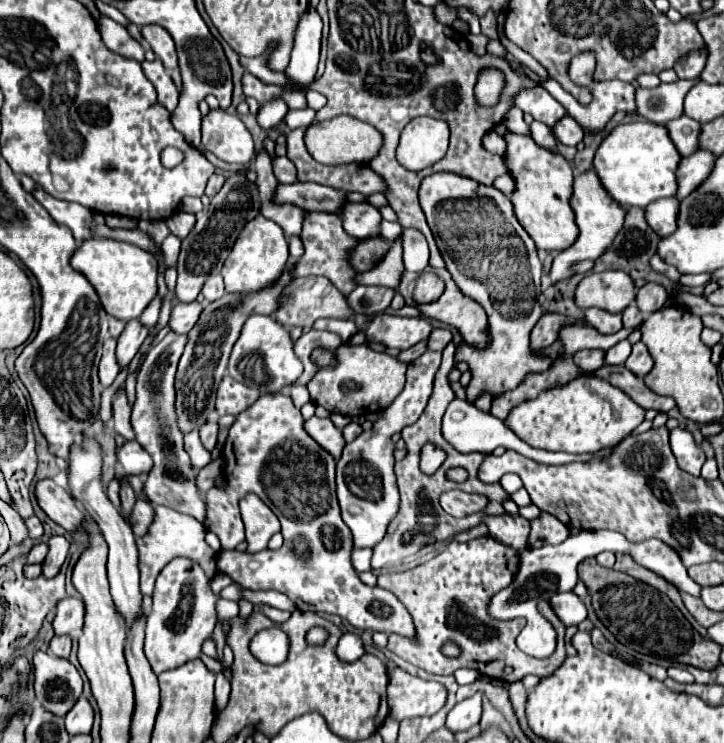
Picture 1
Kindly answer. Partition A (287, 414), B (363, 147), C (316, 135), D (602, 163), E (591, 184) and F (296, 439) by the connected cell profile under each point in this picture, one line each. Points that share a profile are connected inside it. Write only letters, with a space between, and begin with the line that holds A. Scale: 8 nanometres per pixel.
A F
B C
D
E

